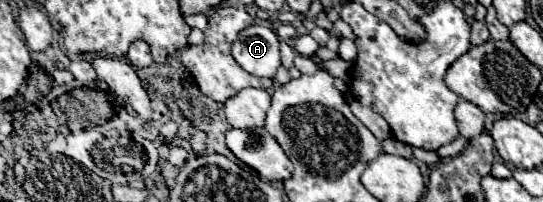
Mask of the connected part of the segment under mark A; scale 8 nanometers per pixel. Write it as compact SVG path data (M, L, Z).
M250 25L248 29L244 29L240 33L240 37L234 41L232 45L232 55L236 59L236 63L246 69L248 73L256 75L256 77L268 77L268 79L274 79L276 77L276 69L280 67L280 41L278 41L278 35L266 27L266 25Z

